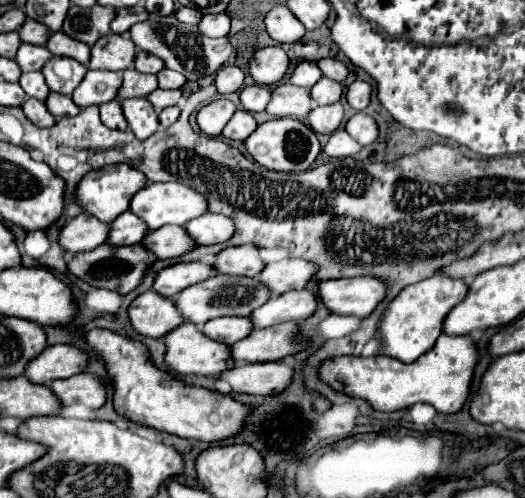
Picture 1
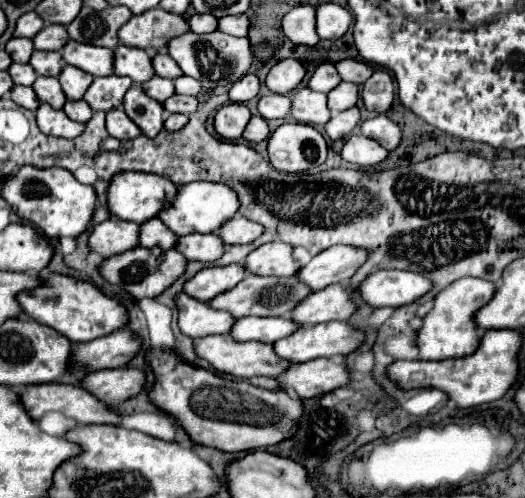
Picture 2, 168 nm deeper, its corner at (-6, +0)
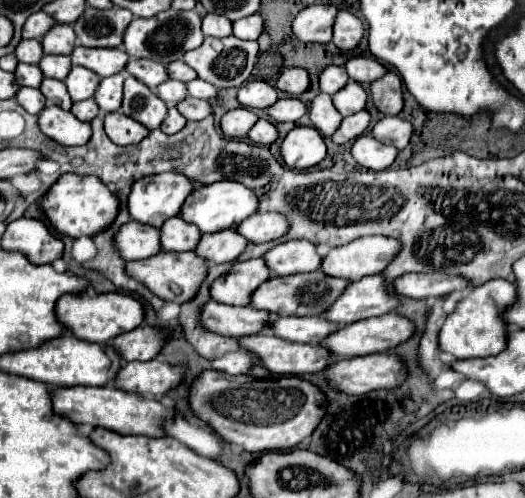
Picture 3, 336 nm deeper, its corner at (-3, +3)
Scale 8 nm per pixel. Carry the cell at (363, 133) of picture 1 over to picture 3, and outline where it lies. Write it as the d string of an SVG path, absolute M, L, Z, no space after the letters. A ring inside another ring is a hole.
M387 115L375 123L375 127L371 129L371 135L385 145L393 145L397 149L403 149L409 145L411 131L413 131L413 127L409 121L405 121L401 117Z

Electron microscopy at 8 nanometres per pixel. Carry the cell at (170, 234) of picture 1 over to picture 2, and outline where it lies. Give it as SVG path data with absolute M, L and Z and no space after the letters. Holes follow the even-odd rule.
M218 232L188 234L178 240L176 250L182 252L188 260L198 260L198 262L210 264L210 262L216 262L224 254L224 242L218 236Z

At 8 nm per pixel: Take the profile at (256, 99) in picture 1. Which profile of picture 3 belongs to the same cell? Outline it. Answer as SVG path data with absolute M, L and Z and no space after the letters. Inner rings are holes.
M281 97L277 99L269 109L265 109L265 113L273 119L273 121L299 121L305 115L305 105L297 99L297 97Z

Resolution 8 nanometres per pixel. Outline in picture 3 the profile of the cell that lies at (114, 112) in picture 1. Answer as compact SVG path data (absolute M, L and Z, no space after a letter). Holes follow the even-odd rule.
M115 111L105 115L105 133L117 145L133 145L141 141L149 131L131 117L125 117L123 113Z

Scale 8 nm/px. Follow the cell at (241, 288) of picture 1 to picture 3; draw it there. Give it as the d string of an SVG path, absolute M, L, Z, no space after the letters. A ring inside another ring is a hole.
M311 271L311 273L295 273L287 277L269 277L263 285L259 285L253 291L251 297L251 307L263 309L275 315L317 315L323 317L323 311L343 293L347 279L335 279L327 277L321 271Z

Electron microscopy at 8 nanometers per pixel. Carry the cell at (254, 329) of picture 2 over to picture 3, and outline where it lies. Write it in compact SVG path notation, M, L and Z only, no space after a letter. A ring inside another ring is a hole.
M277 317L269 323L269 331L275 337L309 345L317 345L321 337L325 339L327 333L333 333L333 329L337 331L339 327L341 325L321 317Z

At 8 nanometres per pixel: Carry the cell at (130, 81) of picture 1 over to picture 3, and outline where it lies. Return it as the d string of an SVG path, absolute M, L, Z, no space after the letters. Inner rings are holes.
M173 79L163 81L161 85L157 85L157 89L153 89L153 93L155 93L159 99L163 99L163 101L167 103L167 107L173 107L173 105L177 105L177 101L181 101L181 99L187 97L185 83L173 81Z

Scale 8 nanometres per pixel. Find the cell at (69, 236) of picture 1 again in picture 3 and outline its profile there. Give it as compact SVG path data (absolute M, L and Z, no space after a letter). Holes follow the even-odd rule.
M129 221L121 225L115 235L117 235L117 249L121 249L121 257L125 257L125 261L147 259L161 251L157 227L143 225L139 221Z

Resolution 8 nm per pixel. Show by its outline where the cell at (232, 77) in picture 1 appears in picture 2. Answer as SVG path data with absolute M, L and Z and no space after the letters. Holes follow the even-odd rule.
M248 74L244 78L240 78L232 88L230 88L230 100L232 102L248 102L252 98L256 98L260 92L260 80L254 74Z

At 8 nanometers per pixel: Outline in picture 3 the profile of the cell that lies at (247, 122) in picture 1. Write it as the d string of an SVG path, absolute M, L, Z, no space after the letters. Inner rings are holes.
M261 117L261 119L251 127L251 131L249 131L247 137L249 137L253 143L257 143L257 145L269 145L269 143L273 143L273 141L277 139L277 129L275 129L275 125L273 125L269 119Z

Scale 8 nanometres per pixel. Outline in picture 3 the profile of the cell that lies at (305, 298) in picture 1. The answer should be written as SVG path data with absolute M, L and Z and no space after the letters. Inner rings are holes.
M381 275L363 277L345 287L345 293L337 297L329 311L325 311L325 319L341 325L349 325L359 319L377 317L383 313L391 313L397 307L395 293L385 285Z

